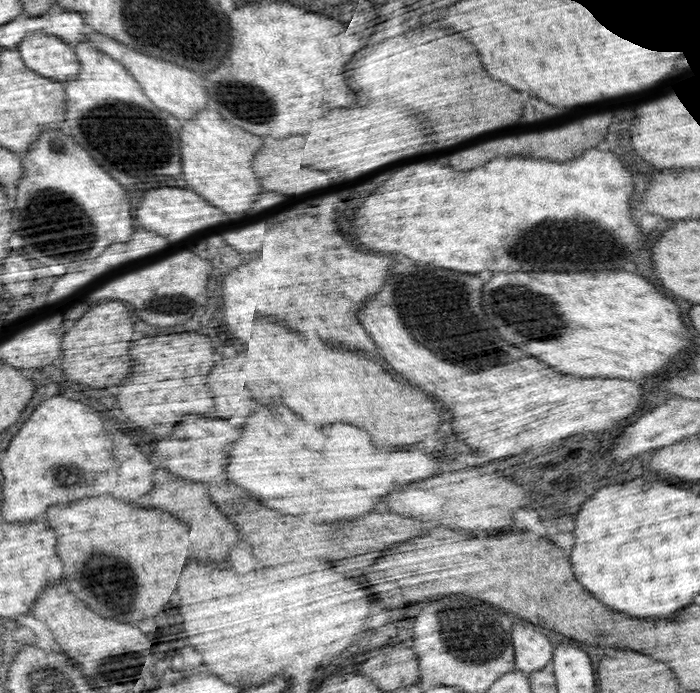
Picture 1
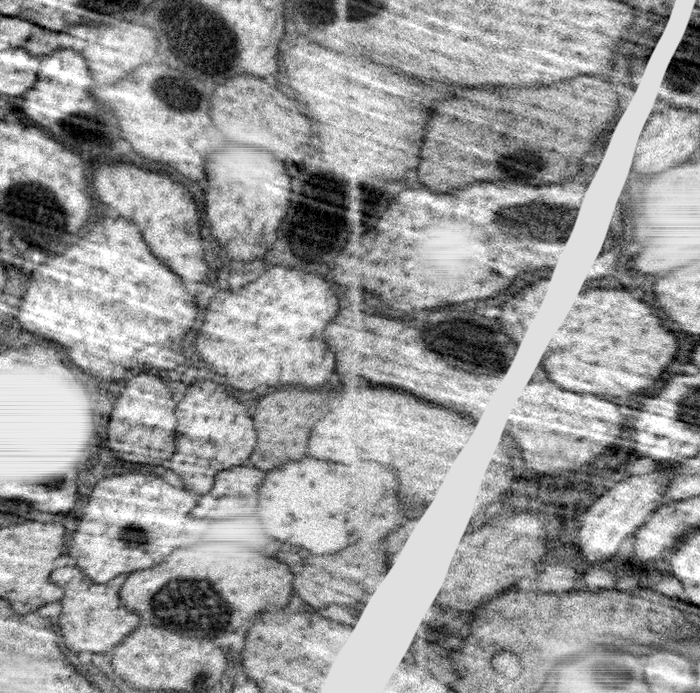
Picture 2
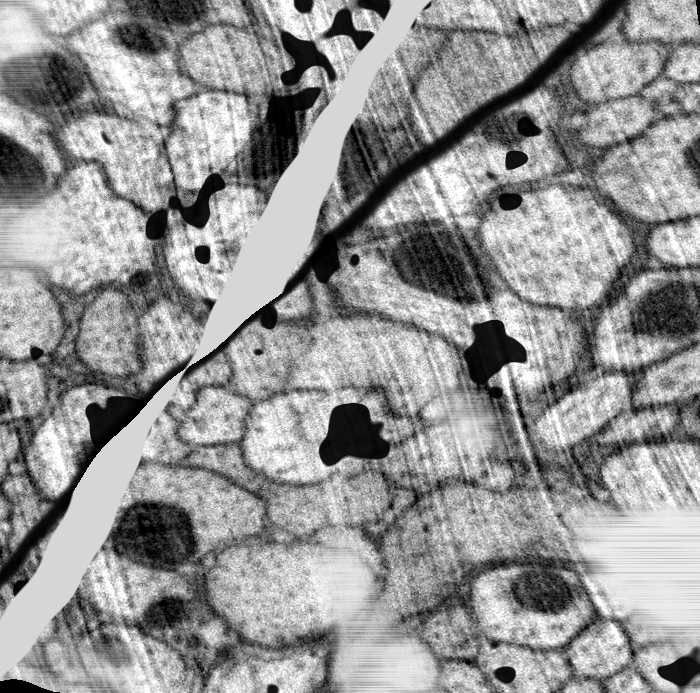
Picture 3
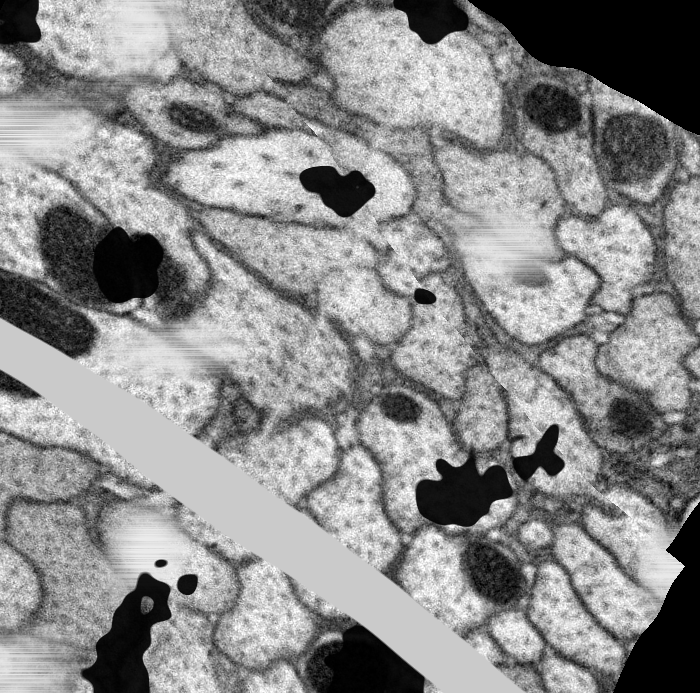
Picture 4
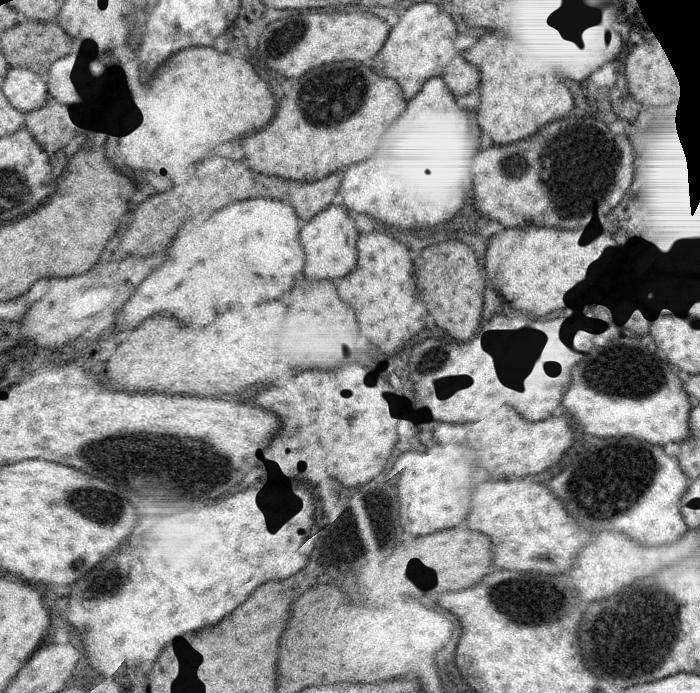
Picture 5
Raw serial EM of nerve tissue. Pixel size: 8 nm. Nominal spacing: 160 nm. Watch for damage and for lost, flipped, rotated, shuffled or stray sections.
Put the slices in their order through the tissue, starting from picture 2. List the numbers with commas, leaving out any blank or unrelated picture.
2, 3, 5, 1, 4

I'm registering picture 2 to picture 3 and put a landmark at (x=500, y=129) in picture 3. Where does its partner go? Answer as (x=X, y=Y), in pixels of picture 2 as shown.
(x=552, y=222)

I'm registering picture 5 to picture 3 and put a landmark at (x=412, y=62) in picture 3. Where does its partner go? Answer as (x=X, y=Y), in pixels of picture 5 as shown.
(x=309, y=646)

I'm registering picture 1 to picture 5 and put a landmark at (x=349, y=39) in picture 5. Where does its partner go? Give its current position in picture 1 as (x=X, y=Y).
(x=63, y=627)

